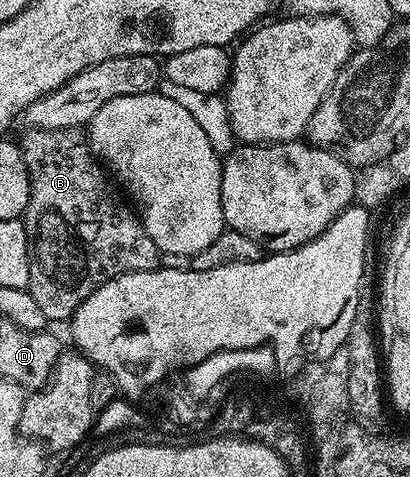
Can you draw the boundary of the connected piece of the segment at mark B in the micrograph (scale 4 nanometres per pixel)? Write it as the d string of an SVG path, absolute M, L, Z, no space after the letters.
M28 129L25 134L24 138L19 138L18 144L28 168L28 206L24 208L22 218L30 259L27 290L34 295L38 307L42 307L42 315L46 315L49 322L67 322L76 313L76 308L102 283L123 273L157 268L162 254L154 239L146 235L139 216L129 206L129 210L124 206L125 198L89 149L88 140L80 129Z

